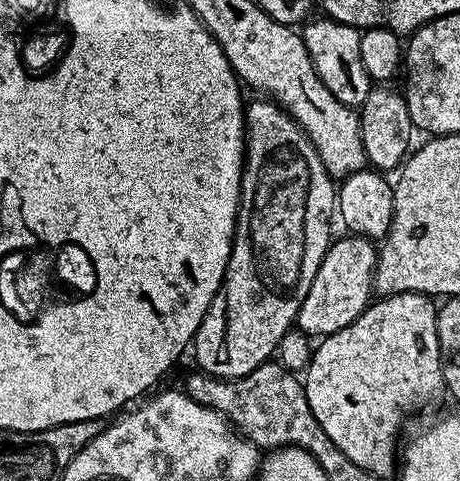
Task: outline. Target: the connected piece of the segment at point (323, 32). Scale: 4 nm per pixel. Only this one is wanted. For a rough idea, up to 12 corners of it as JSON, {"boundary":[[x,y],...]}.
{"boundary":[[329,16],[300,33],[324,88],[361,107],[362,31]]}

